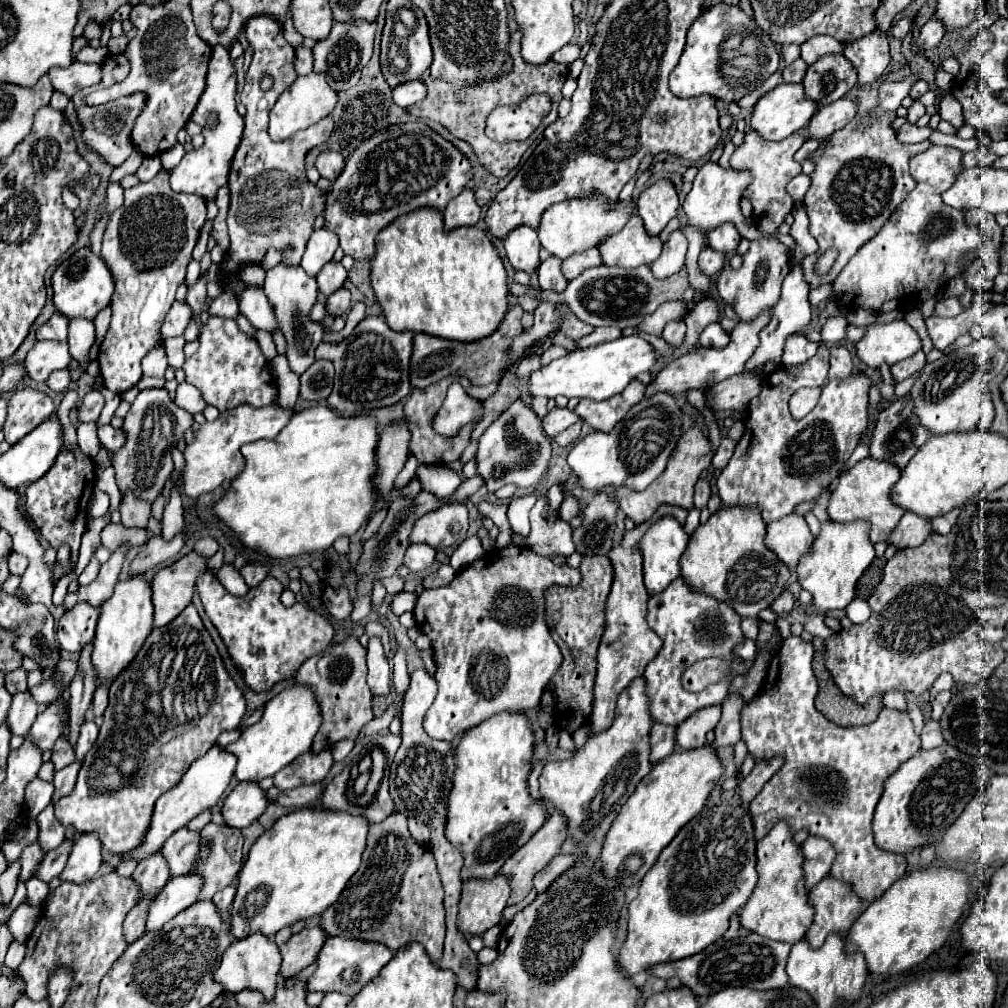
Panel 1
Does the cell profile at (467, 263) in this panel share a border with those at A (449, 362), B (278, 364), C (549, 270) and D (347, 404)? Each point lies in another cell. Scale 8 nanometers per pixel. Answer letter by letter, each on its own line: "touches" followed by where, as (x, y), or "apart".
A: touches (461, 341)
B: apart
C: apart
D: touches (391, 327)

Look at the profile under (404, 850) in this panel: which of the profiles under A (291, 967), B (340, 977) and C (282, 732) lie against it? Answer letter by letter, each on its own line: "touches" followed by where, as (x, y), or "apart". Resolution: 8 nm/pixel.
A: touches (320, 928)
B: touches (363, 940)
C: apart

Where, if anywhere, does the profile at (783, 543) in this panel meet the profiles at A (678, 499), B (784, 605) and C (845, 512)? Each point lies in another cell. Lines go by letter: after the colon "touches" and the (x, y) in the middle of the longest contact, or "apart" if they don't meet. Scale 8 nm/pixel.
A: apart
B: apart
C: apart

